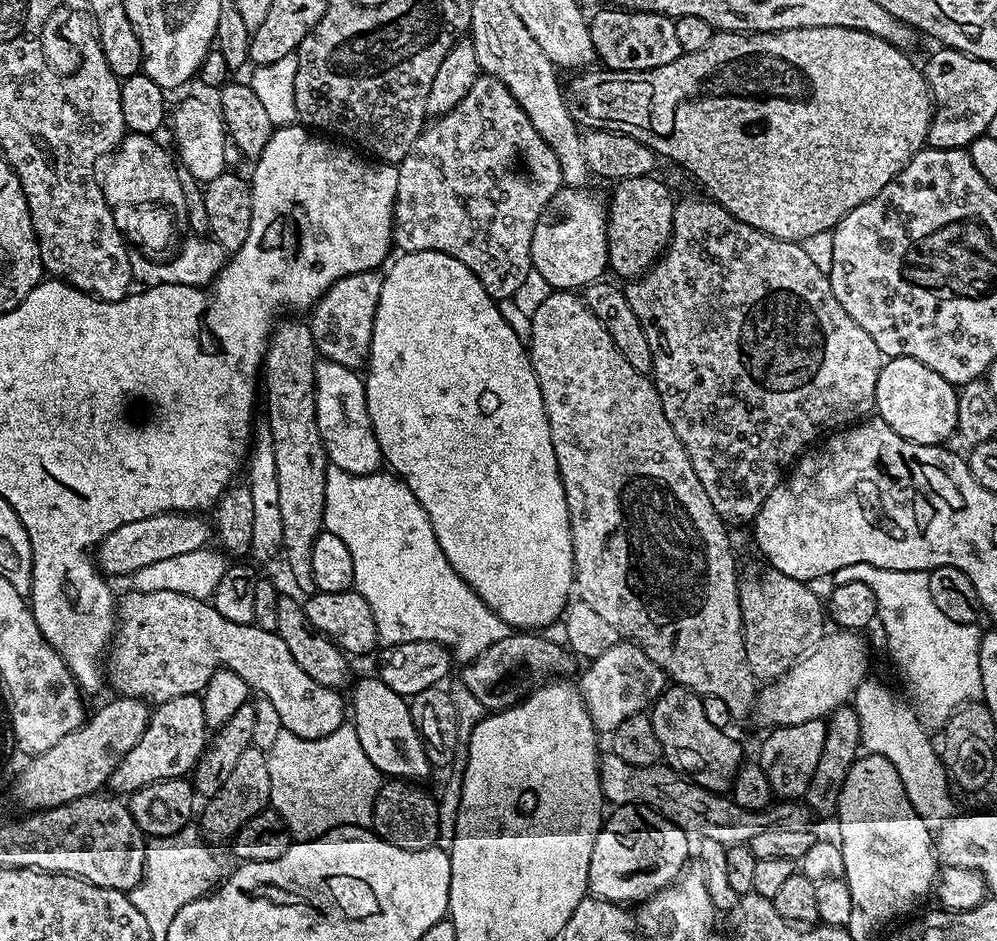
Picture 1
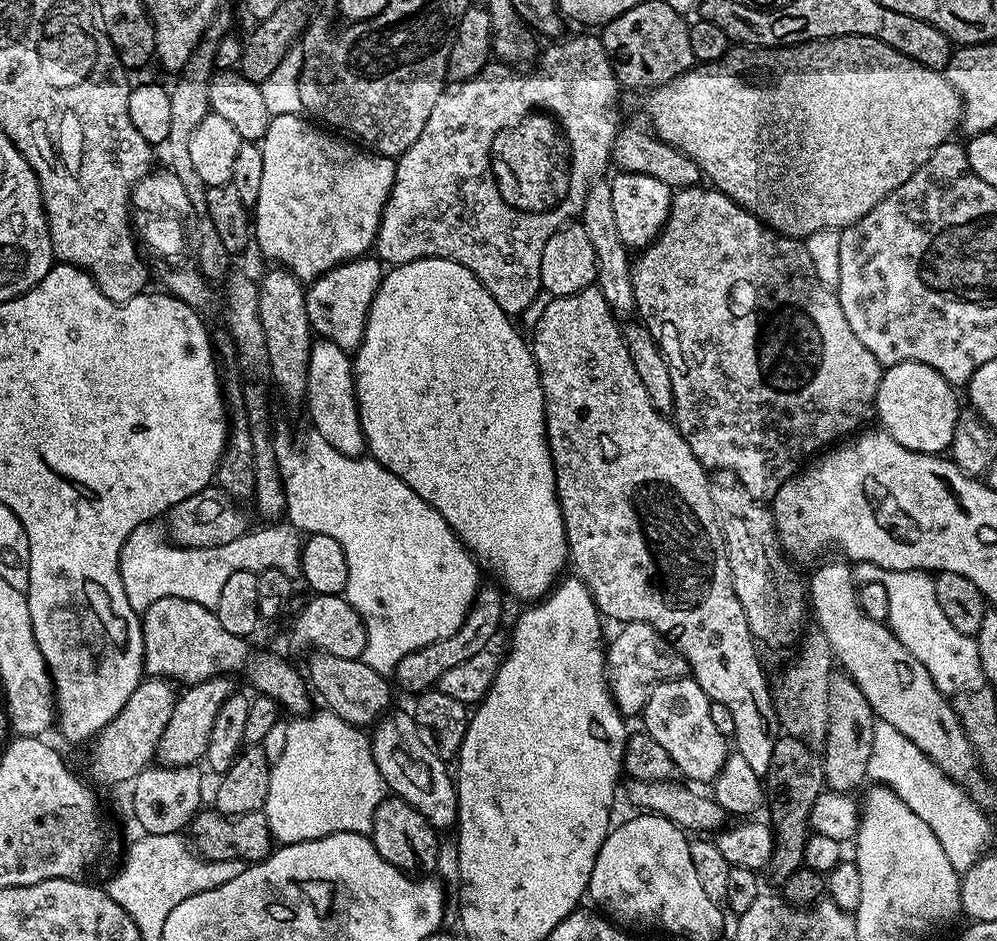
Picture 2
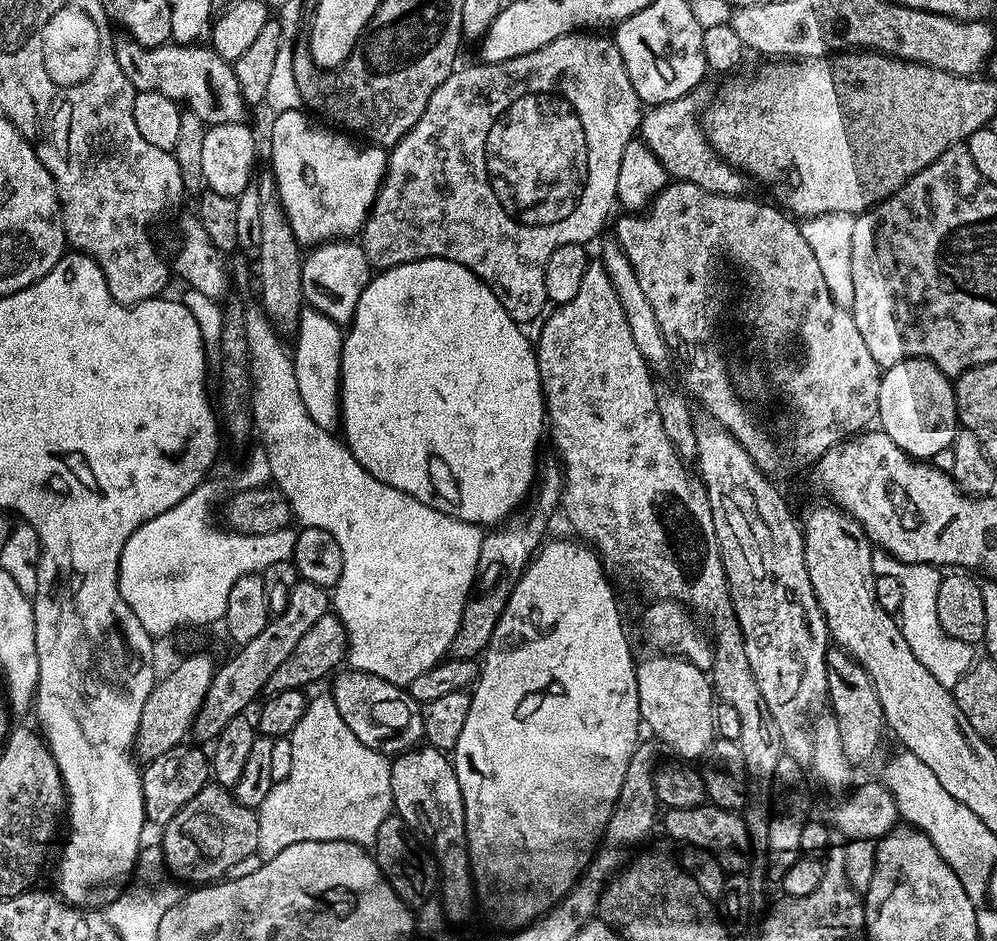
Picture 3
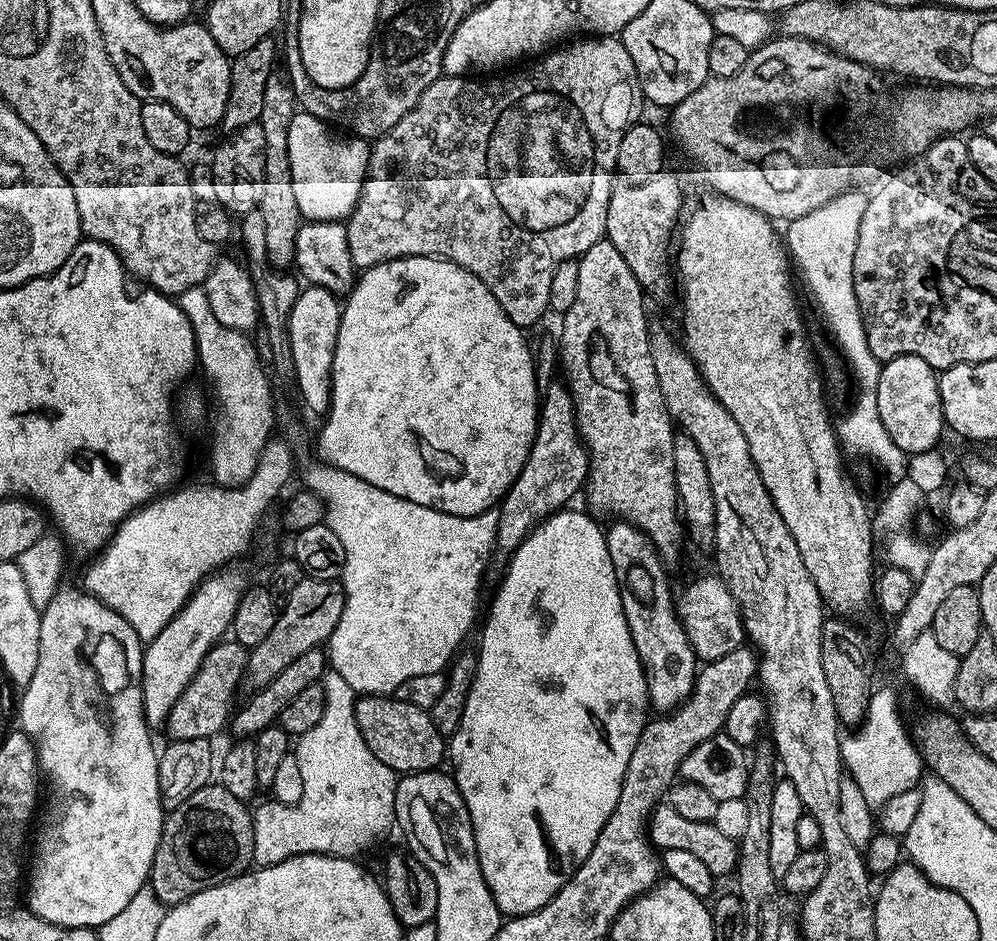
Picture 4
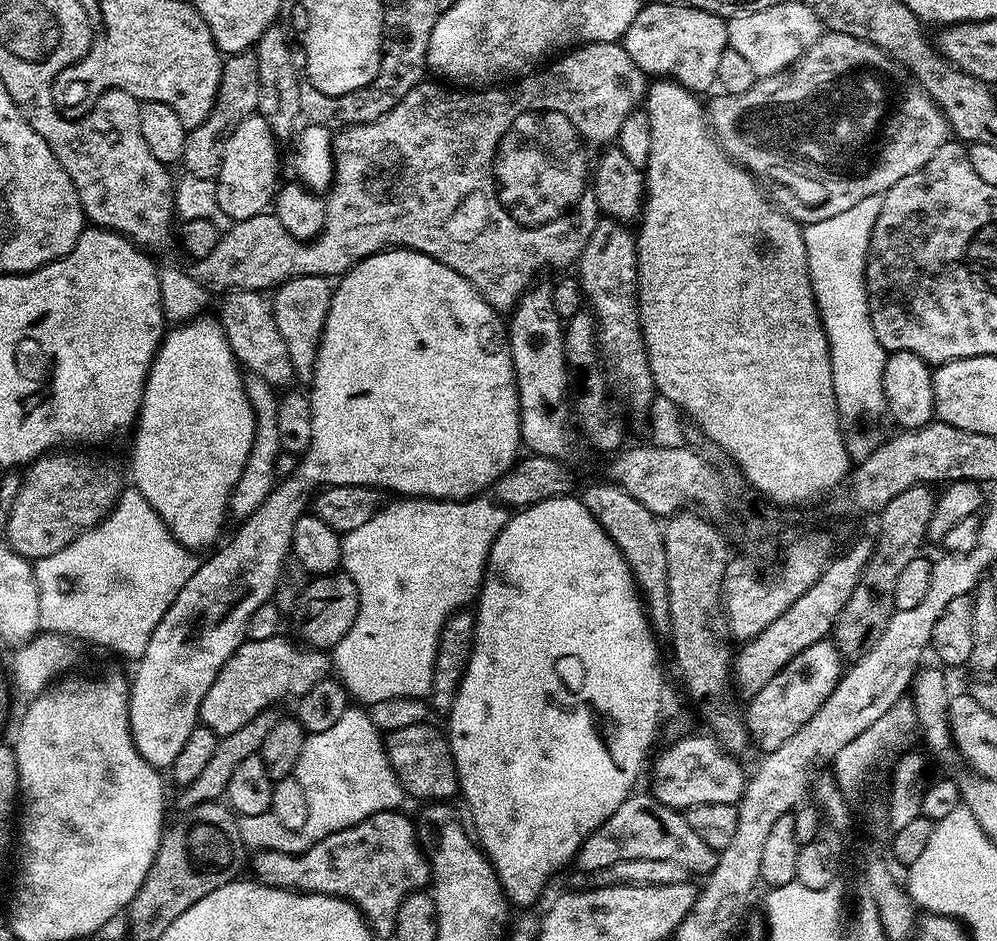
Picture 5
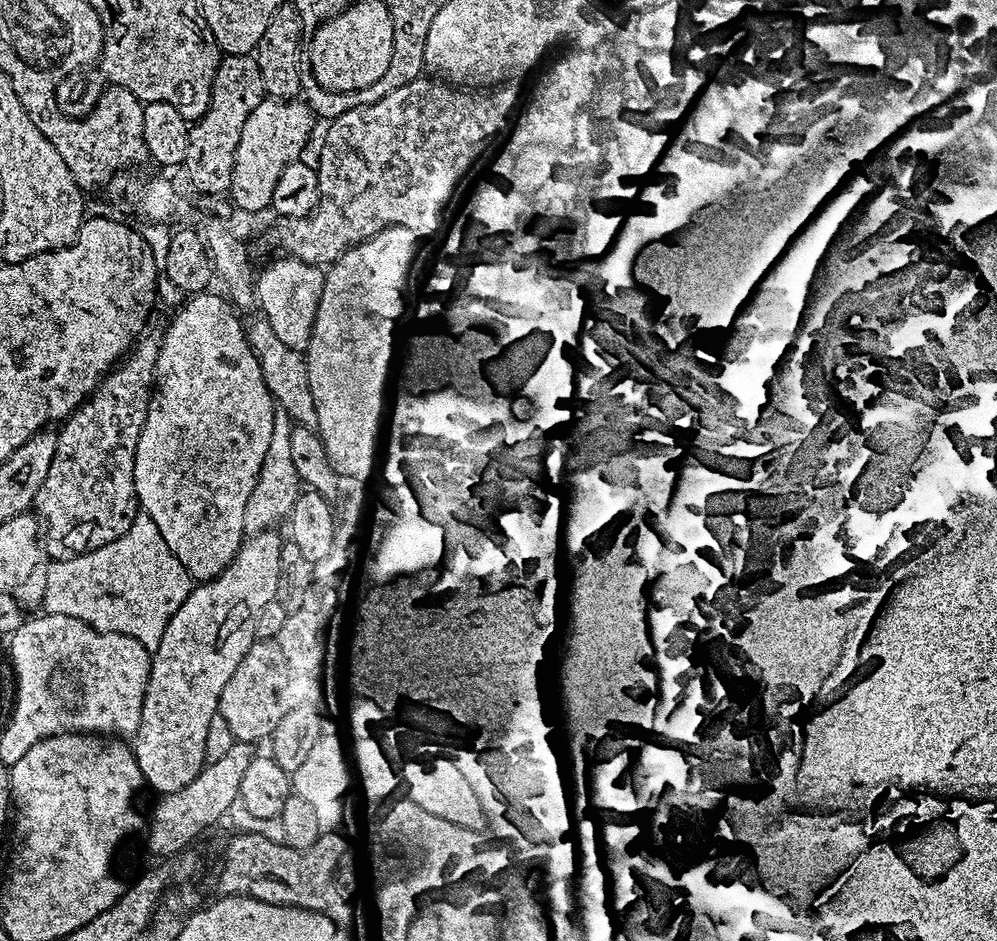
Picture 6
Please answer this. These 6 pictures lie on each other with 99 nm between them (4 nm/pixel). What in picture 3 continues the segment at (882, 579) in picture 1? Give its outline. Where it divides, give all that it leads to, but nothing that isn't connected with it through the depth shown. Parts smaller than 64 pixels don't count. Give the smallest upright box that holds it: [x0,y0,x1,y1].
[872,550,974,689]

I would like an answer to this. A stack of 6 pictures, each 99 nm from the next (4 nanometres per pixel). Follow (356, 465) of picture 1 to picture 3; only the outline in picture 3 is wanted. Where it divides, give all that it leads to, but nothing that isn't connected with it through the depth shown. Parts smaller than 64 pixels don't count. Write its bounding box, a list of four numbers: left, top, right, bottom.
[292,307,345,430]

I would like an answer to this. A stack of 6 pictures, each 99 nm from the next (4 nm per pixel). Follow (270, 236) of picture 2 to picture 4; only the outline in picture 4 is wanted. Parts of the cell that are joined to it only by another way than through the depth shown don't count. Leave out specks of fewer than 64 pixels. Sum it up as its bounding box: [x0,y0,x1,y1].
[288,110,369,222]

